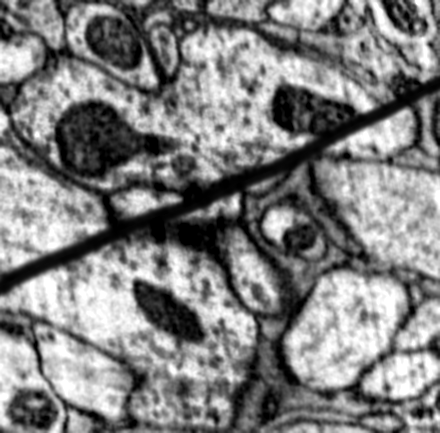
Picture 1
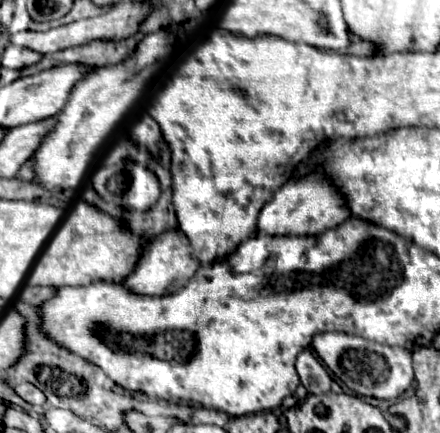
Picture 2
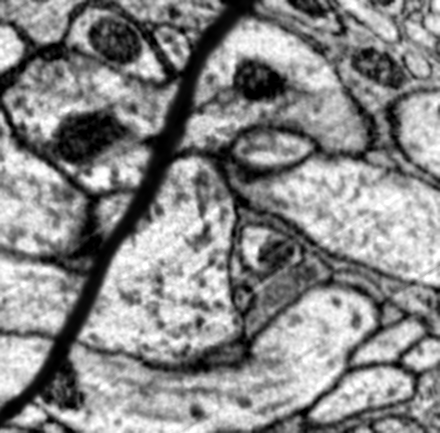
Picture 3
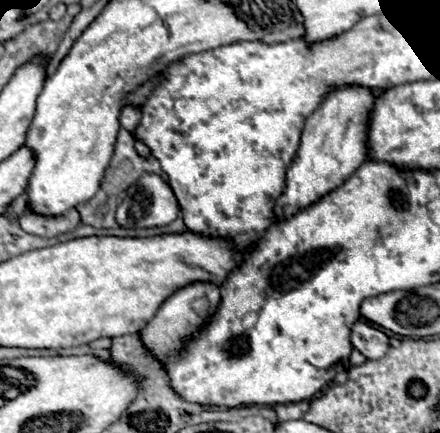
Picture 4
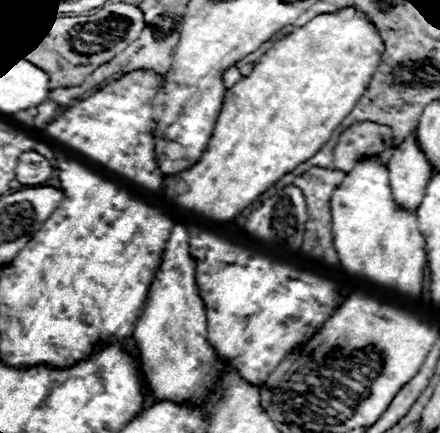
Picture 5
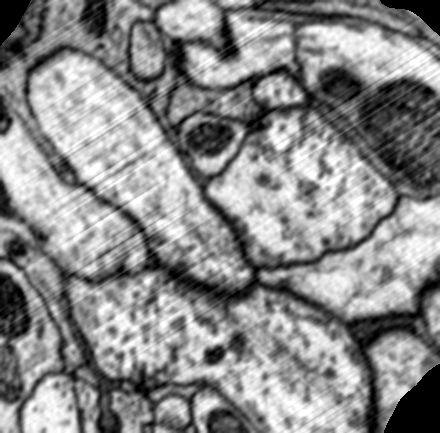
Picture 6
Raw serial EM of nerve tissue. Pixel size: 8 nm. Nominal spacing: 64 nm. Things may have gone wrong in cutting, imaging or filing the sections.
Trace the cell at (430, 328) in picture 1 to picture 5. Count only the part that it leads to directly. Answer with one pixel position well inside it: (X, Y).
(410, 174)

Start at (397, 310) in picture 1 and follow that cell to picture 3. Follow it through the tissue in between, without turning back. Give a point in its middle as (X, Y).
(118, 398)

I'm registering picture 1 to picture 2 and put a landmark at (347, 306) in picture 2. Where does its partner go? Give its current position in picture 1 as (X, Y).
(116, 109)

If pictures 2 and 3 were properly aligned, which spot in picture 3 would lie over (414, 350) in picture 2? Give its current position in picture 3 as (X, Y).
(65, 44)

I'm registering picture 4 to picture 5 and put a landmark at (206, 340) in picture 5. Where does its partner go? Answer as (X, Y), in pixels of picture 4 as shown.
(313, 107)

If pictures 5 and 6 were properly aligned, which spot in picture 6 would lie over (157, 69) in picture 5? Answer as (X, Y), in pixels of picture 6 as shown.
(51, 256)

